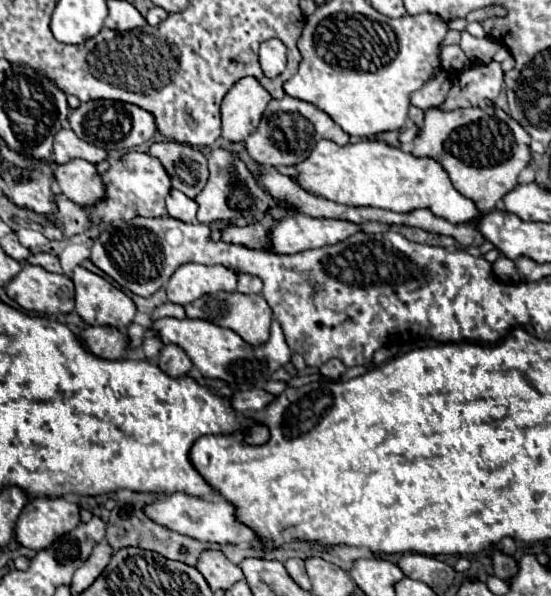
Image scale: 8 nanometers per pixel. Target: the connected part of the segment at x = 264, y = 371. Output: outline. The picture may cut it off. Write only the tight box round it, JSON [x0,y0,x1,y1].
[153,318,291,388]

